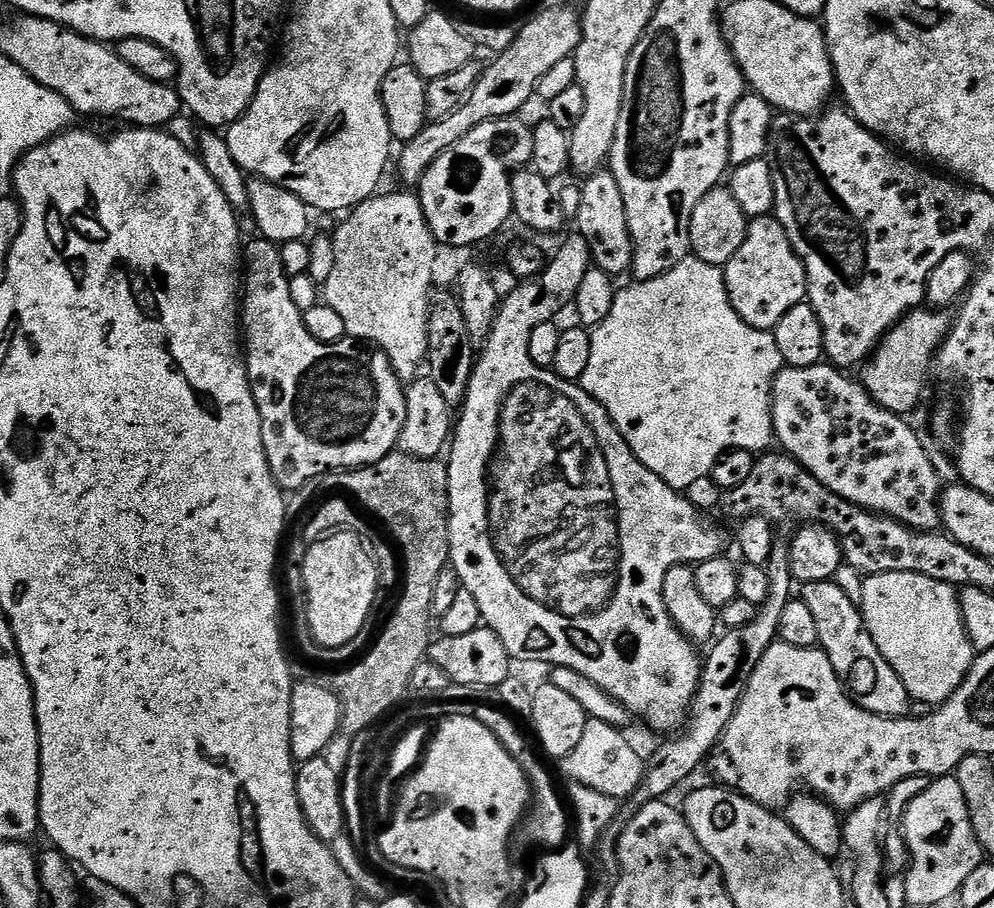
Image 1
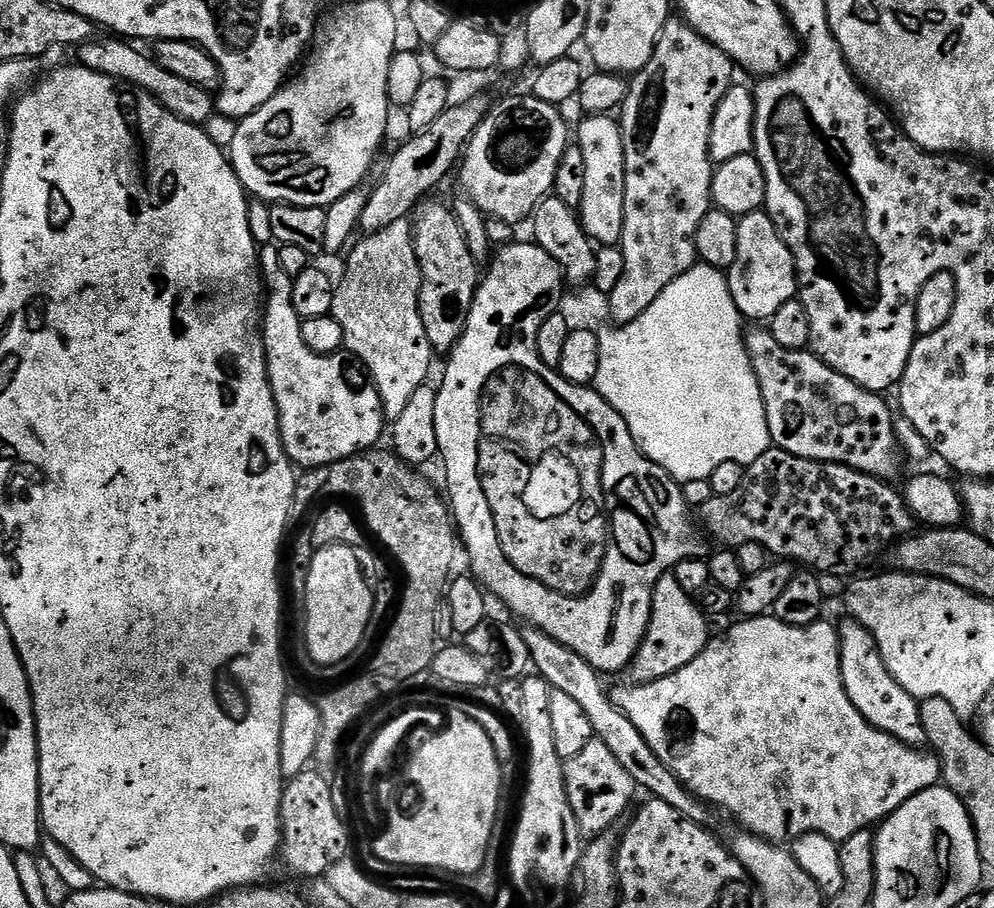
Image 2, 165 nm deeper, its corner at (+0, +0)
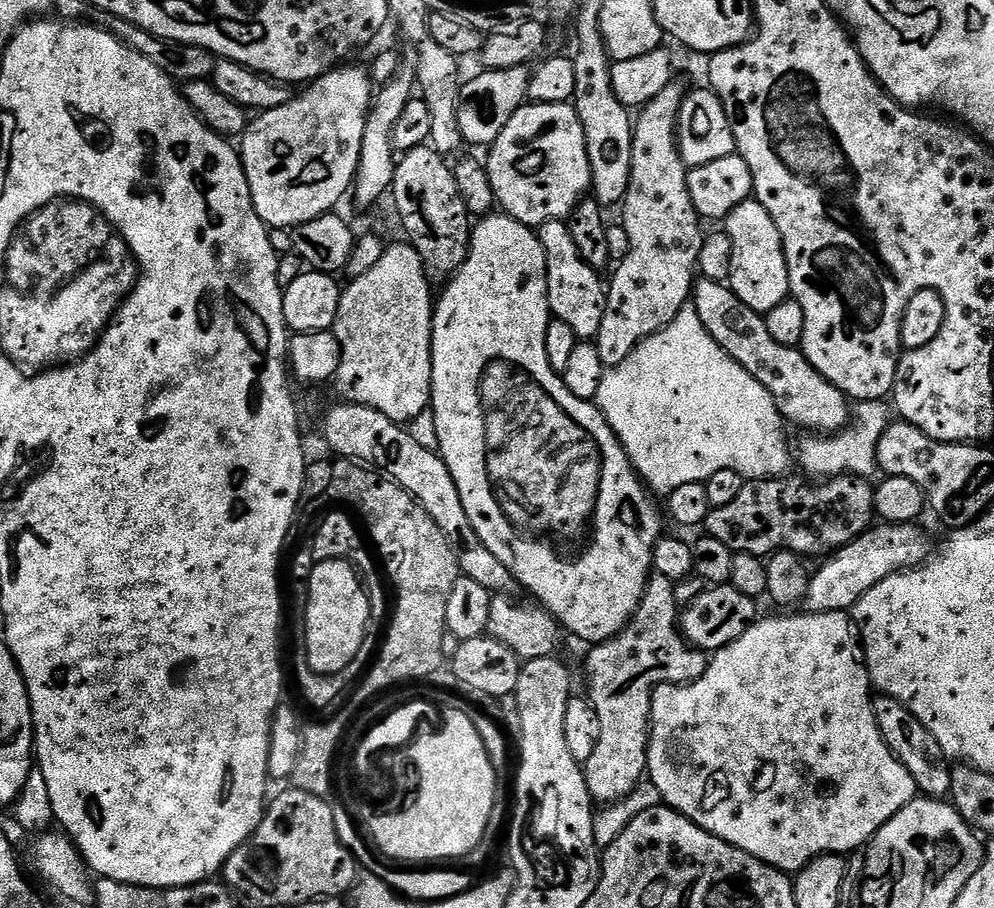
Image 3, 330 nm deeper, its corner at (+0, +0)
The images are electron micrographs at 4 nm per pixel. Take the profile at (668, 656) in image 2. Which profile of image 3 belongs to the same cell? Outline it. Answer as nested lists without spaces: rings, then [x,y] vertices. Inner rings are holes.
[[[651,575],[644,596],[636,607],[632,620],[612,640],[595,645],[588,656],[588,692],[602,725],[602,738],[598,747],[582,766],[588,793],[600,806],[609,806],[625,800],[639,787],[648,770],[648,737],[652,726],[652,694],[663,684],[693,684],[708,669],[709,657],[700,649],[692,647],[684,638],[678,623],[678,605],[674,598],[676,584],[670,578]]]

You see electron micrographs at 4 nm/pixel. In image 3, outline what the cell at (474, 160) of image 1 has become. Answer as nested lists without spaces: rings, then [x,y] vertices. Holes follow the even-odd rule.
[[[525,103],[506,122],[502,134],[498,134],[487,152],[490,186],[494,186],[496,203],[523,224],[539,226],[547,220],[567,221],[592,187],[586,134],[571,103]]]

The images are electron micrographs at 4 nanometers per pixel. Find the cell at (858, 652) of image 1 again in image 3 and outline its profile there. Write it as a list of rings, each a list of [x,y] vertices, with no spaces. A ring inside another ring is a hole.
[[[880,694],[875,697],[874,714],[886,746],[892,751],[894,758],[898,758],[902,766],[906,766],[910,778],[914,778],[917,789],[928,798],[947,797],[951,790],[953,765],[942,746],[934,742],[934,734],[930,734],[930,730],[926,730],[926,726],[922,726],[922,722],[918,722],[918,718],[914,718],[914,714],[906,710],[906,706],[902,706],[889,696]]]

